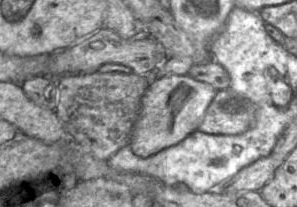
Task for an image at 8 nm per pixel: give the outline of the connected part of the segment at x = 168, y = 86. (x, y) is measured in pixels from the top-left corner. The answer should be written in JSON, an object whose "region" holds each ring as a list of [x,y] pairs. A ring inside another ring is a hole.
{"region":[[[167,75],[156,79],[145,91],[129,145],[140,158],[148,158],[174,146],[198,130],[217,90],[189,75]]]}

